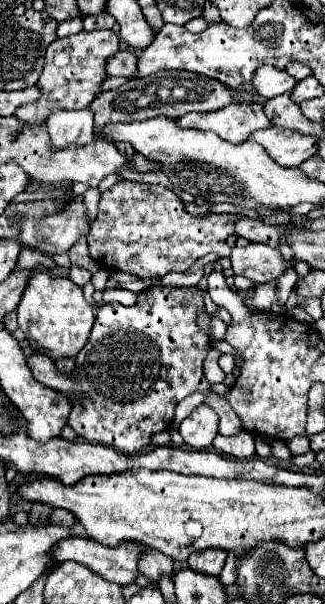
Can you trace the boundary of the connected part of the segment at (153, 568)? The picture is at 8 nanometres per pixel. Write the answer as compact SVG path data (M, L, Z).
M141 545L141 547L145 549L145 557L141 557L141 561L139 561L141 573L145 573L151 581L159 581L159 573L173 575L173 559L171 557L165 557L157 549L147 549L145 545Z

